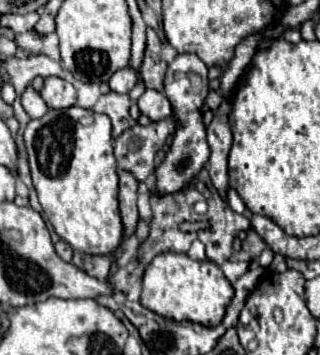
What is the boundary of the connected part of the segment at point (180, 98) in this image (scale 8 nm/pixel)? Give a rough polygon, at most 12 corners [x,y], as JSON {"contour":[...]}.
{"contour":[[177,55],[165,95],[181,127],[155,169],[155,191],[173,193],[205,167],[211,149],[201,121],[207,65]]}

